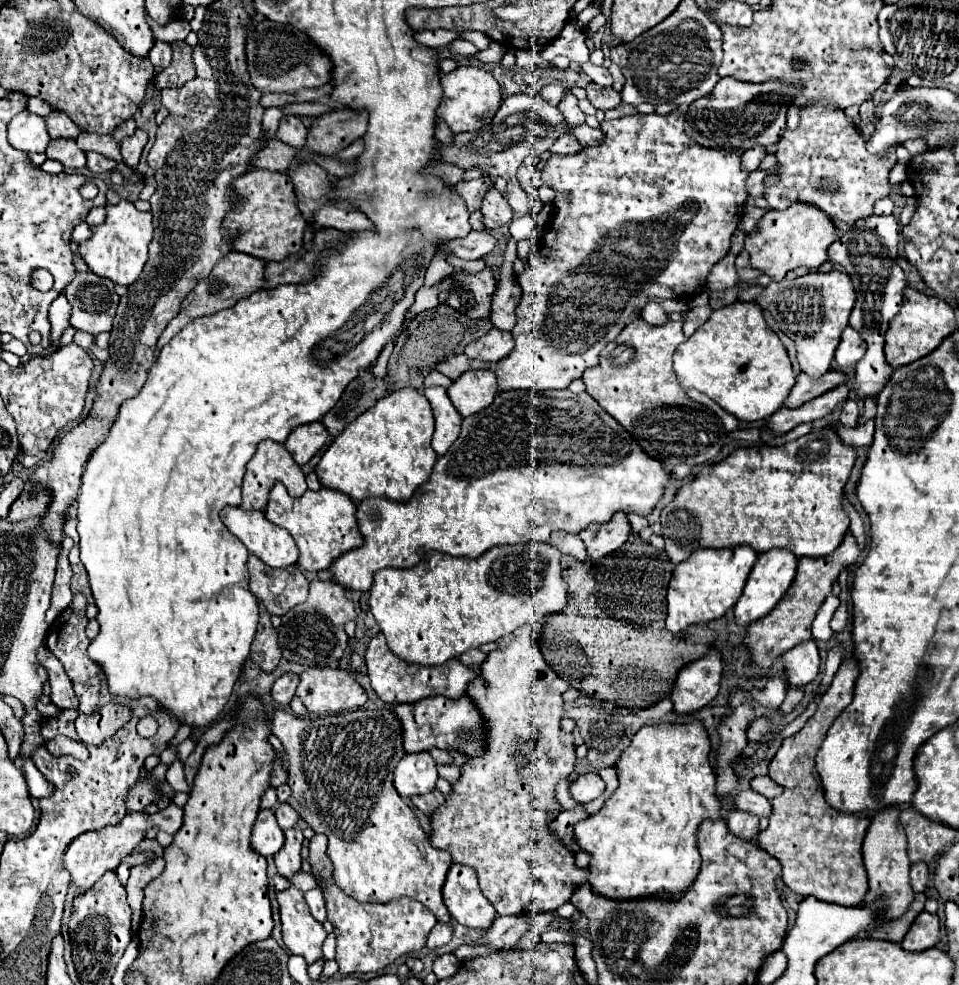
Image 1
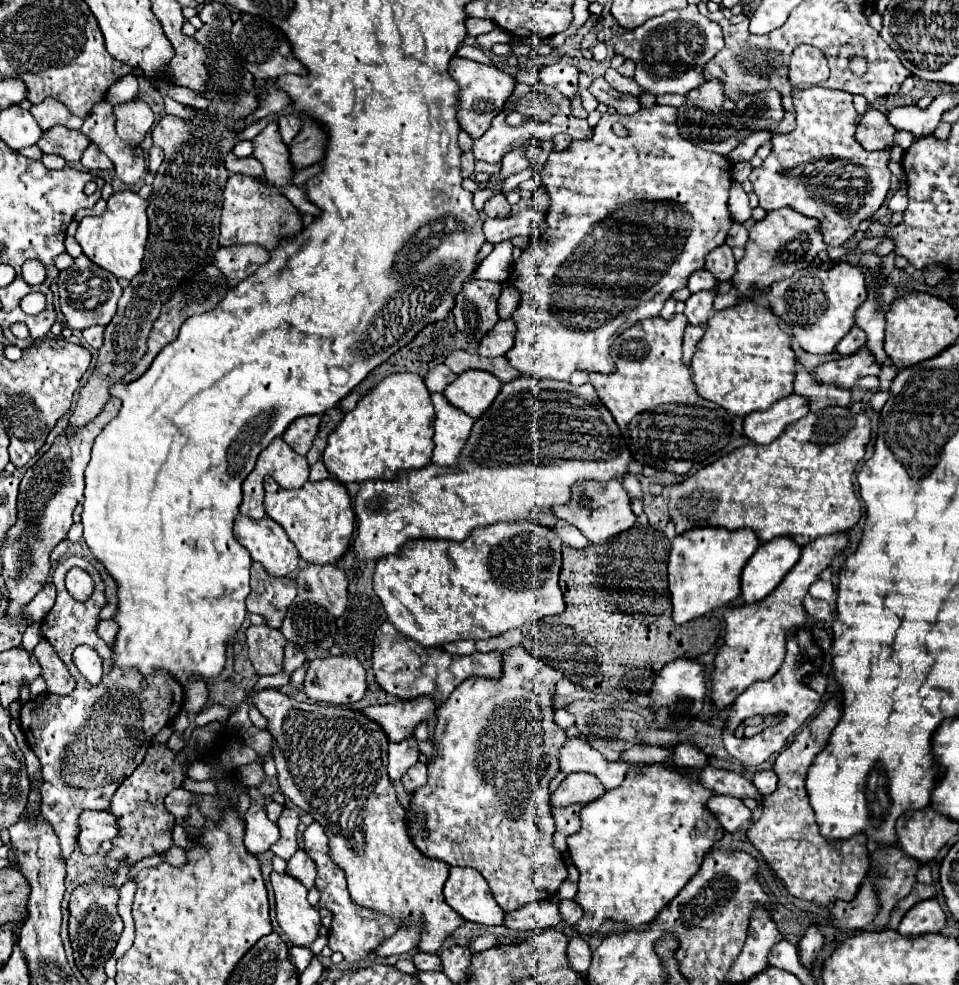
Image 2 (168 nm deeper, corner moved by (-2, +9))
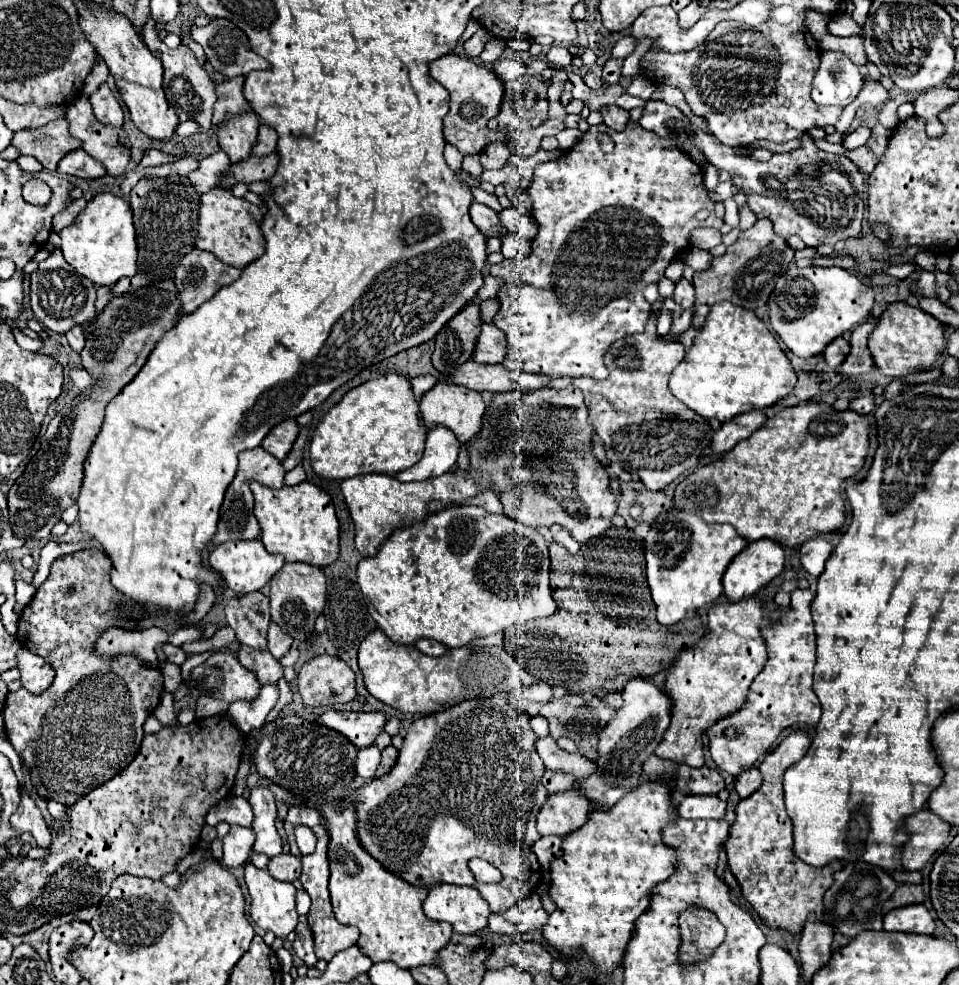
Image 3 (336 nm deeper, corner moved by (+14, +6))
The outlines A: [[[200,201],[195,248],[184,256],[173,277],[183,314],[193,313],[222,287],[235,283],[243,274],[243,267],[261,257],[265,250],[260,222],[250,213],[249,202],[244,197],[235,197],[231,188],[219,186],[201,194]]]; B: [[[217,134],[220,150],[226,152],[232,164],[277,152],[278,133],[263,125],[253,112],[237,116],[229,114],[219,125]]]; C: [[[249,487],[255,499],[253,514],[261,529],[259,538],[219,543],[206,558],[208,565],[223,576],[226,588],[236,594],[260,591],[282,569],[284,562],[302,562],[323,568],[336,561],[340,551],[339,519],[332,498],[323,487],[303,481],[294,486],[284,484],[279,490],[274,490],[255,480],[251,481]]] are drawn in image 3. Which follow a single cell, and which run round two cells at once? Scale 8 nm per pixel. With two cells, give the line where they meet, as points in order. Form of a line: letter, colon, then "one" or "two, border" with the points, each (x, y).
A: two, border (195, 248), (207, 250), (215, 254), (223, 262), (242, 268)
B: two, border (261, 122), (255, 144), (251, 149), (253, 155)
C: two, border (260, 538), (263, 545), (270, 552), (281, 554), (285, 561)

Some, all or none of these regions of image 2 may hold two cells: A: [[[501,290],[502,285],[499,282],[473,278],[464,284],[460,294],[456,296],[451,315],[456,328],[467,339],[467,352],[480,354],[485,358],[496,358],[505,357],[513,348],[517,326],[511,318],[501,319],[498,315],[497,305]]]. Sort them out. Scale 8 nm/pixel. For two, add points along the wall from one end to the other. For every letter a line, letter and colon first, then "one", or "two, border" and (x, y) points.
A: two, border (501, 319), (481, 338), (477, 352)

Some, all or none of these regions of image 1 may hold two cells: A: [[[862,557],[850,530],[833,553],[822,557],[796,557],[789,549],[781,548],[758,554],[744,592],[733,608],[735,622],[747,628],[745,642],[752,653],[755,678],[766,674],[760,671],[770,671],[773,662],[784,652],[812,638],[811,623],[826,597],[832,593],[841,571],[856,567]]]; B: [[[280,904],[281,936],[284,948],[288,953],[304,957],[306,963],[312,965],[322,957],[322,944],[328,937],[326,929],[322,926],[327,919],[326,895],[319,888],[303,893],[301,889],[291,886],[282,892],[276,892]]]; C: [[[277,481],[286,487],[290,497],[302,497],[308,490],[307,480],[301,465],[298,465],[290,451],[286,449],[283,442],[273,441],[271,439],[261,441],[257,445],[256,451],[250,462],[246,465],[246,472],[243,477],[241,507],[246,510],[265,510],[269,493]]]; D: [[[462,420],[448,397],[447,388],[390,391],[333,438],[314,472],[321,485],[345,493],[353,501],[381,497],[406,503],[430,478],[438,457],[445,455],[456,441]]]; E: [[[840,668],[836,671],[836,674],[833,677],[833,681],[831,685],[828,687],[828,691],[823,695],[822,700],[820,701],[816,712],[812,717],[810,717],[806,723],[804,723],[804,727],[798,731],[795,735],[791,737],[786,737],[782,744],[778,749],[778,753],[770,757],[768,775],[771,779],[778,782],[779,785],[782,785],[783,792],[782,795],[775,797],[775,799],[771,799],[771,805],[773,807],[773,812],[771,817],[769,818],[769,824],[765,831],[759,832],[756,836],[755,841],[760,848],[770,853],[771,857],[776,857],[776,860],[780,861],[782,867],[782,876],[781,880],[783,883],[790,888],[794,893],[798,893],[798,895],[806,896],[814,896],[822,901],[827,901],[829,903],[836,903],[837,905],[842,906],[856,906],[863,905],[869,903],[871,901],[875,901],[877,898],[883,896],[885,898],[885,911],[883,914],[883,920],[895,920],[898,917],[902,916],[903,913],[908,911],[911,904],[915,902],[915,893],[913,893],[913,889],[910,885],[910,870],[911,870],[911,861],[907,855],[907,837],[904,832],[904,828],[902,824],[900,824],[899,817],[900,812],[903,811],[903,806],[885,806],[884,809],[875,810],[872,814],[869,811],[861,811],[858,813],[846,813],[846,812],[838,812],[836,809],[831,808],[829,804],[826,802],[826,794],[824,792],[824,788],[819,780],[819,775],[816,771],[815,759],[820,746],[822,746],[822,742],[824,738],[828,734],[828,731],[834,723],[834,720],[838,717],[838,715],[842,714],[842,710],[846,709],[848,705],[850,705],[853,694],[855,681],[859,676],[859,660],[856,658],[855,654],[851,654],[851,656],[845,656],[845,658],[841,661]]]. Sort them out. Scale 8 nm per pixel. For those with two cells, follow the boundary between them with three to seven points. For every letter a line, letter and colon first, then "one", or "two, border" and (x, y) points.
A: two, border (799, 557), (794, 578), (781, 599), (769, 612), (746, 627)
B: two, border (305, 893), (304, 900), (309, 908), (309, 912), (321, 923)
C: one
D: two, border (421, 390), (430, 405), (434, 420), (431, 447), (439, 455)
E: two, border (871, 814), (861, 845), (862, 862), (868, 882), (863, 903)

